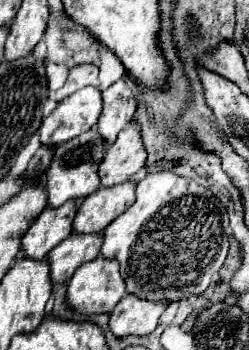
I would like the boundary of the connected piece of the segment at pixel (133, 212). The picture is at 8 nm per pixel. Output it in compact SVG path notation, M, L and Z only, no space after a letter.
M156 171L148 173L138 183L136 201L104 229L104 245L100 255L120 261L128 293L152 301L178 301L206 291L226 259L228 237L228 213L218 197L212 197L206 187L192 179L184 179L172 171Z

